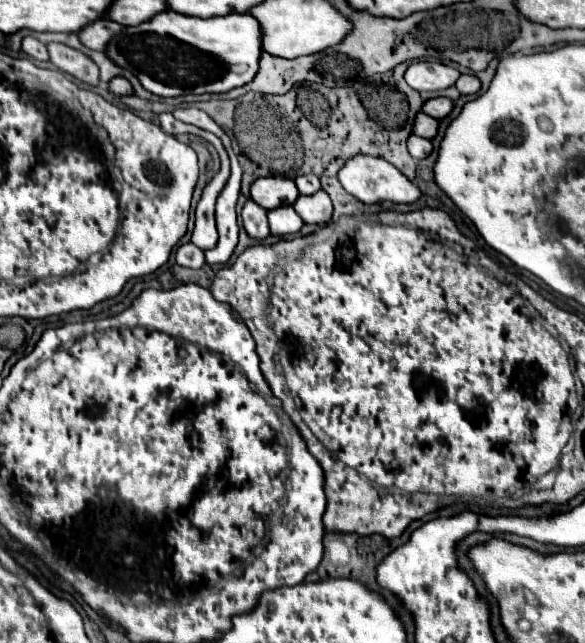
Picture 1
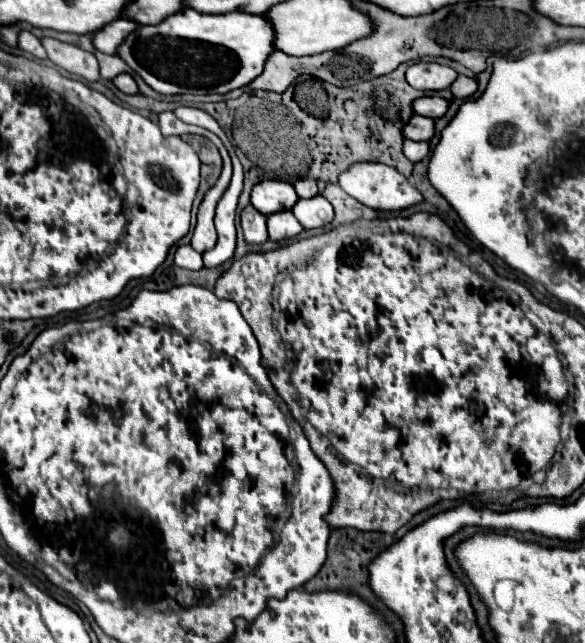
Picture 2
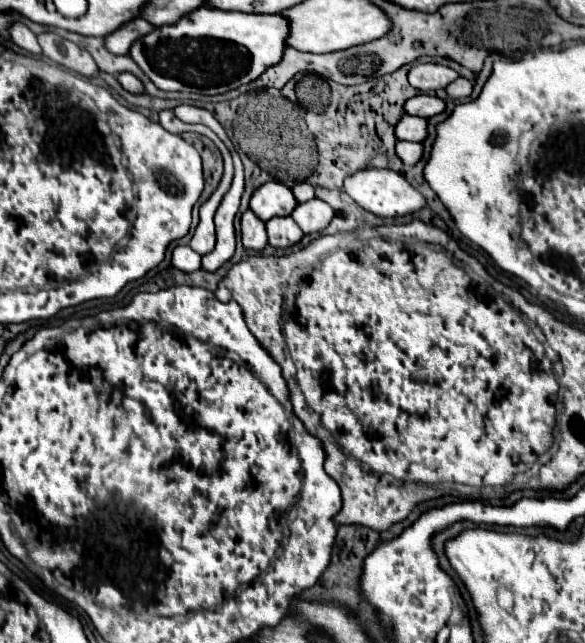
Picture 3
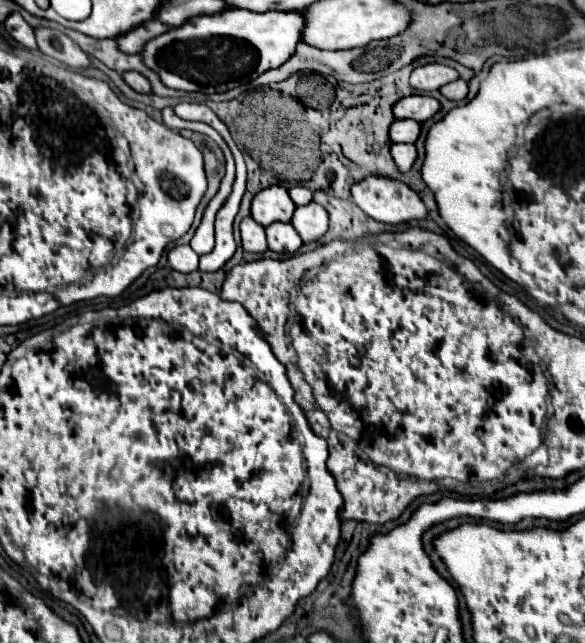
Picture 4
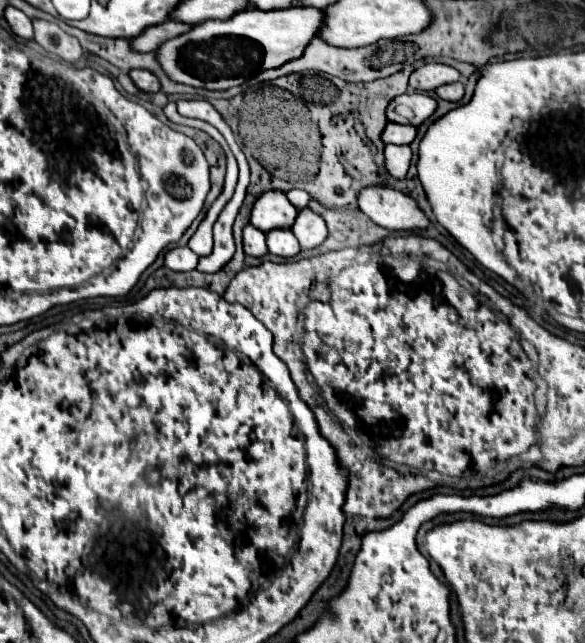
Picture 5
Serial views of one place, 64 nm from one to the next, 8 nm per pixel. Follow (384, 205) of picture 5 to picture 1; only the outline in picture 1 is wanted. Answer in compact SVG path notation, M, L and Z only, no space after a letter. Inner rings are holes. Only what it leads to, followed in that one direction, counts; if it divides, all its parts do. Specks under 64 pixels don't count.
M354 156L350 160L346 160L346 164L340 168L338 172L338 180L344 186L346 192L350 192L354 198L372 204L372 202L380 202L380 200L388 200L394 204L412 204L420 198L420 190L418 186L414 186L398 168L394 168L390 162L376 158L376 156Z

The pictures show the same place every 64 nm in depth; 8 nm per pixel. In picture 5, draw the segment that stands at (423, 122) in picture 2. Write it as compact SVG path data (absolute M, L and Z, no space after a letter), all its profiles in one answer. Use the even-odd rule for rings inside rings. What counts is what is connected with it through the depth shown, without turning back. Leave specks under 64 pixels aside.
M388 122L386 130L382 132L382 140L386 144L410 144L414 138L416 138L416 128L410 124Z

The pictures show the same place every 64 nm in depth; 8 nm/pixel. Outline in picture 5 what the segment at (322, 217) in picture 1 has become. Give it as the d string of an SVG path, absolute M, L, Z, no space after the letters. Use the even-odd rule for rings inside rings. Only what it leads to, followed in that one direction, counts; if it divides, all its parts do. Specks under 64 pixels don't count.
M302 208L296 216L296 222L292 224L292 232L294 232L294 236L298 236L300 246L304 250L308 250L308 248L316 248L324 242L328 228L326 228L324 218L318 212L314 212L310 208Z

